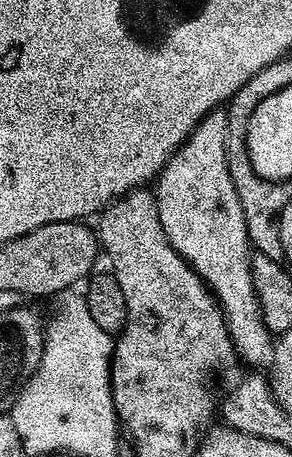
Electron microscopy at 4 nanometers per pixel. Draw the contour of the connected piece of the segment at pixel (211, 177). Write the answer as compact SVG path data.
M224 109L211 111L190 133L190 137L170 157L170 161L160 170L154 183L158 221L162 221L162 229L176 252L202 277L202 281L215 295L224 311L224 319L228 323L228 336L236 348L241 360L249 363L249 368L264 369L274 358L274 335L268 330L260 312L260 302L252 280L252 255L246 217L242 213L242 201L236 192L234 181L230 177L228 164L228 134L230 121Z

